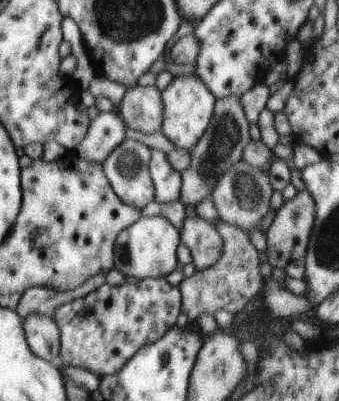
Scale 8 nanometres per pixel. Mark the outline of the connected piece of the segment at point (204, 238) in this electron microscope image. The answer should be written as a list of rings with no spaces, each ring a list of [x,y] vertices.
[[[186,216],[181,230],[181,242],[188,247],[196,270],[210,267],[222,253],[223,239],[212,222],[202,216]]]

